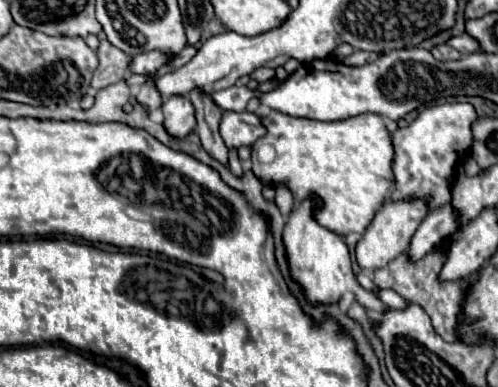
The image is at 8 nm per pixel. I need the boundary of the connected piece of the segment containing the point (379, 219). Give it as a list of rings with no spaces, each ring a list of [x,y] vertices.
[[[405,200],[405,202],[385,202],[377,212],[375,218],[371,220],[371,224],[367,226],[365,234],[361,236],[361,240],[355,246],[355,258],[357,264],[363,272],[375,272],[383,266],[387,266],[387,262],[391,262],[393,258],[397,258],[399,254],[403,254],[409,246],[409,238],[413,236],[413,232],[417,230],[417,226],[421,224],[421,220],[427,214],[425,208],[427,200]]]

